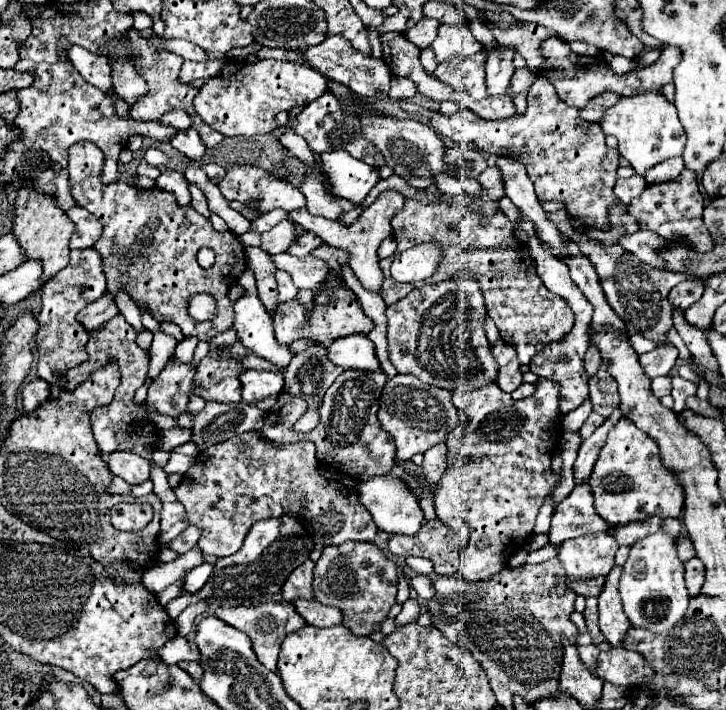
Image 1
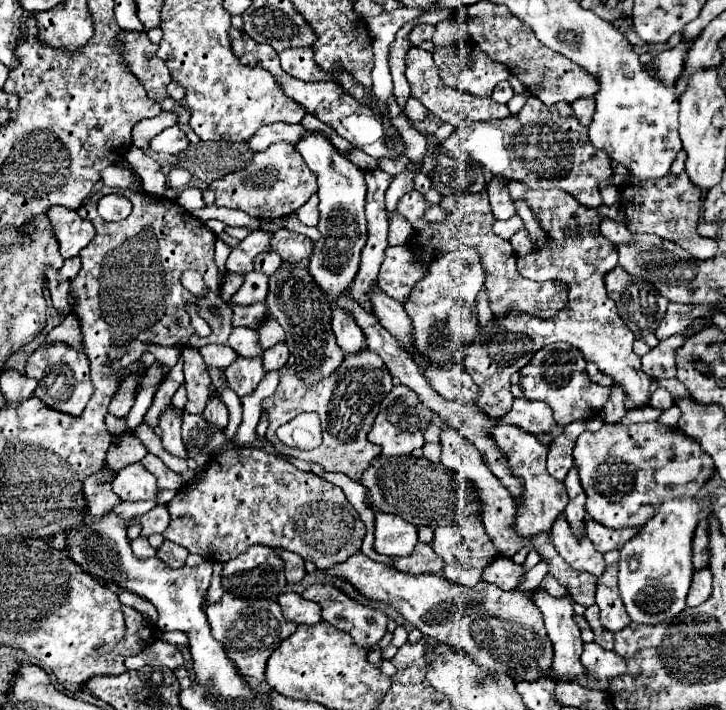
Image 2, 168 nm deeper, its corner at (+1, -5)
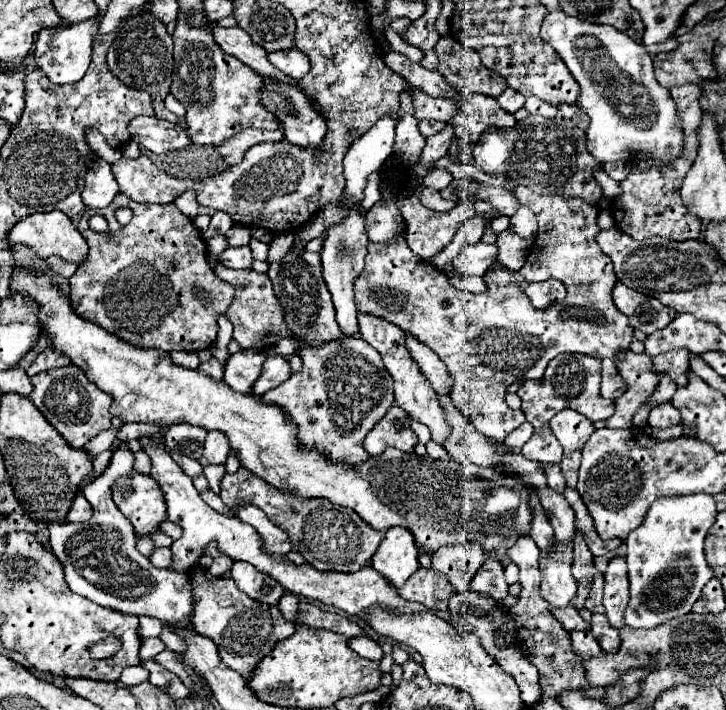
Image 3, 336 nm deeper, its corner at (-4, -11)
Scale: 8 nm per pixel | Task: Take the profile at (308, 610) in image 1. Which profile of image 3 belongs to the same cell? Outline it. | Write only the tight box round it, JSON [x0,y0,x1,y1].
[278,593,298,621]

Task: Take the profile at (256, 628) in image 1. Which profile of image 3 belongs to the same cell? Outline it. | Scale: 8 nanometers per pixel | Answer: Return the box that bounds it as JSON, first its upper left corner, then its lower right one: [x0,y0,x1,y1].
[188,567,296,677]

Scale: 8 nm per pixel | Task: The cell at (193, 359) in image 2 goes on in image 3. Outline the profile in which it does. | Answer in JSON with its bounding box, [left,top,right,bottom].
[200,357,224,381]

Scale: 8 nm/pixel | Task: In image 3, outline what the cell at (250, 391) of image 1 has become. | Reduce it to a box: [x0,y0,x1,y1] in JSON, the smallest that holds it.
[224,349,266,393]

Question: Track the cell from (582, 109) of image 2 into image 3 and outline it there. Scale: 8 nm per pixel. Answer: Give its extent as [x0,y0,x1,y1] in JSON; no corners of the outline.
[558,103,590,131]

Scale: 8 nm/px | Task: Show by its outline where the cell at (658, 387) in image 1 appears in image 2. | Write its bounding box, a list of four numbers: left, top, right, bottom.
[649,387,675,409]

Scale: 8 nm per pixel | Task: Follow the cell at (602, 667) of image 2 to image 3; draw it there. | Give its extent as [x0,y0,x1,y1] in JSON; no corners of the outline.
[570,631,602,657]

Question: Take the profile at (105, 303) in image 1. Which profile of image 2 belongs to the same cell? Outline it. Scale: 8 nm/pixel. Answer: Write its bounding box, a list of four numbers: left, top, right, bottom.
[45,313,83,351]

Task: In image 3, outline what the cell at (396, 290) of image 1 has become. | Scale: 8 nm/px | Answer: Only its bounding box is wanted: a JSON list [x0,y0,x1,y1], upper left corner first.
[516,277,566,309]

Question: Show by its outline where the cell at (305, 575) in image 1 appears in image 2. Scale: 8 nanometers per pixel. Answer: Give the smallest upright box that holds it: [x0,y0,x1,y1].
[275,549,307,583]

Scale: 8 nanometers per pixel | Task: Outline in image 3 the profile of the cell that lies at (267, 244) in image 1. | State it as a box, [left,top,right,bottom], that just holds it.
[218,247,252,269]

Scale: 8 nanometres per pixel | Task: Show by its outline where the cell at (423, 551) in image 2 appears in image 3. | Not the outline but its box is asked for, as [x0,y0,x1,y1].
[398,569,452,611]

